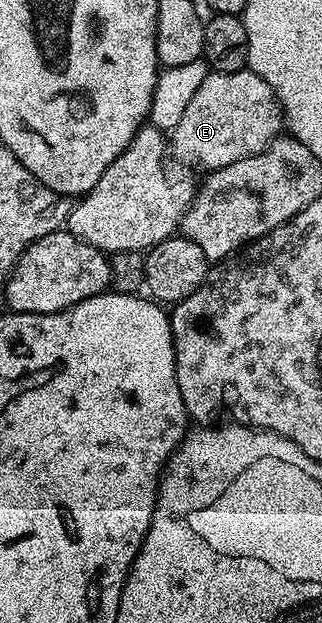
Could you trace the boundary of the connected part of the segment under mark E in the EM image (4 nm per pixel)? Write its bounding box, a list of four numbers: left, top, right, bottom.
[169,72,285,170]

